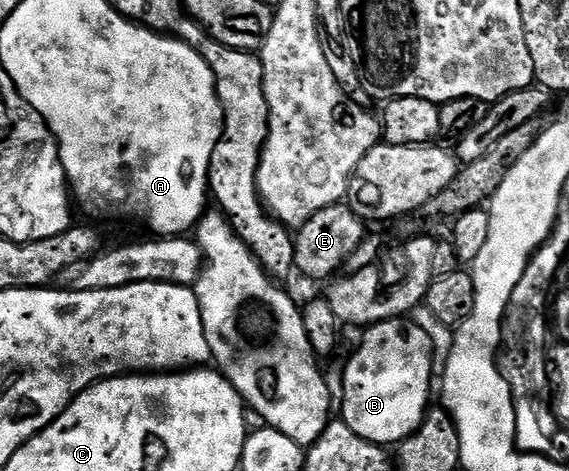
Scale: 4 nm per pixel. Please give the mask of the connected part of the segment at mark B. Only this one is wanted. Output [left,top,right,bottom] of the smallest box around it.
[338,318,434,448]

